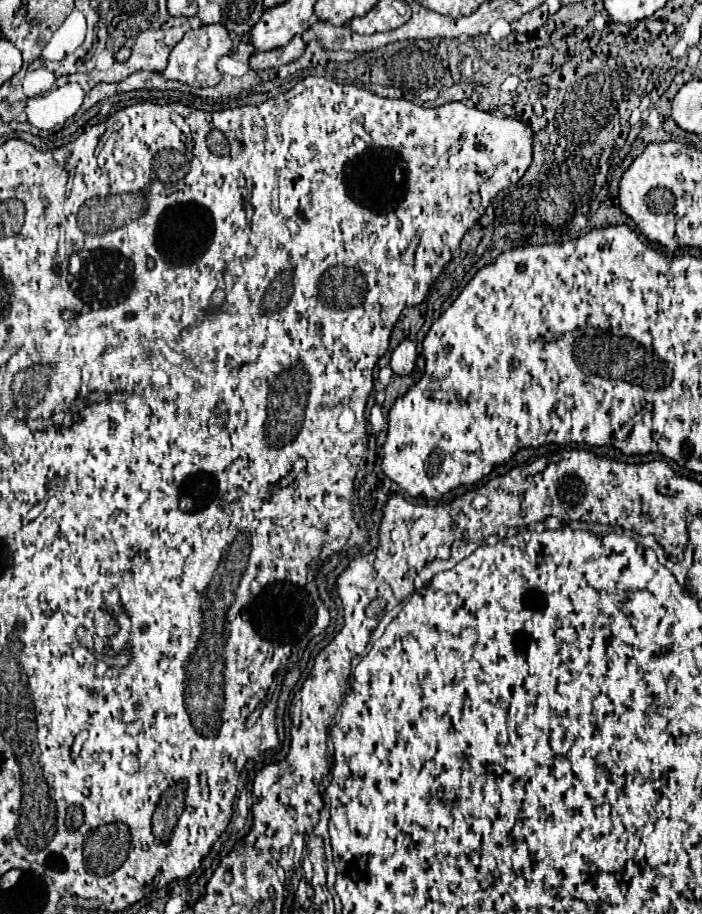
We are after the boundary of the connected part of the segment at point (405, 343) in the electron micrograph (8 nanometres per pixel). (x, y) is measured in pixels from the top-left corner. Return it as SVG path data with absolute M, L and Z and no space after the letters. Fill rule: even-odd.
M402 340L398 344L398 348L392 352L390 366L392 366L394 374L404 376L414 370L414 364L416 364L416 346L410 340Z

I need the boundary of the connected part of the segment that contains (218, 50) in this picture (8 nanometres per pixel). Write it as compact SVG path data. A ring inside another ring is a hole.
M212 24L212 26L200 26L198 30L190 30L184 34L184 38L172 48L168 66L164 68L162 76L166 80L178 80L188 86L196 88L206 88L206 86L216 86L220 82L220 72L218 72L218 60L228 54L232 48L232 40L228 36L228 30L222 24Z

